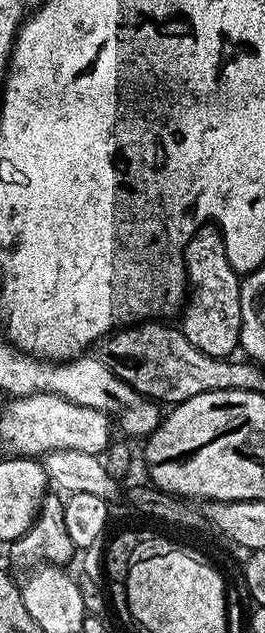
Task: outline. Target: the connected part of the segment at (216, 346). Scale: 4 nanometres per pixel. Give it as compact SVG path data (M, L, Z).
M201 227L194 232L185 248L185 272L189 294L180 314L182 335L191 347L203 351L203 355L232 358L241 344L242 278L231 267L231 259L227 259L220 229Z

